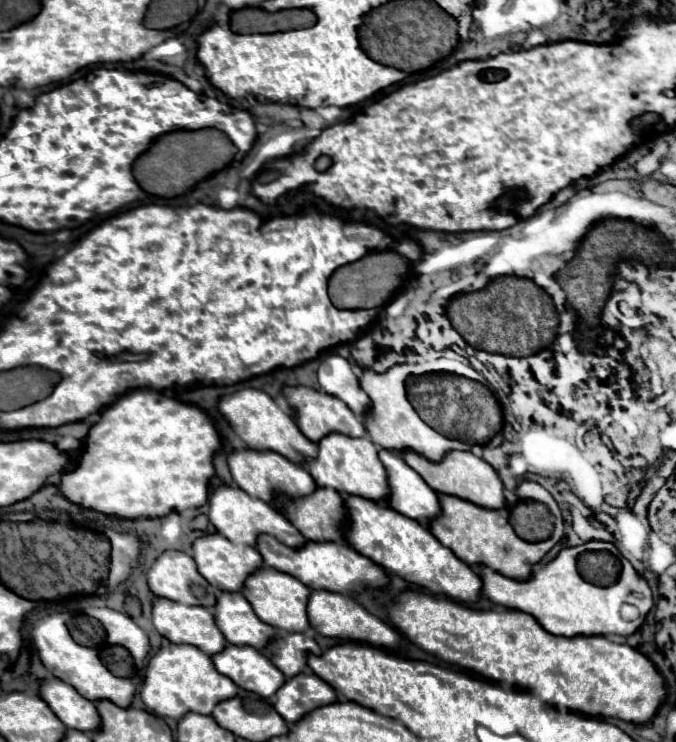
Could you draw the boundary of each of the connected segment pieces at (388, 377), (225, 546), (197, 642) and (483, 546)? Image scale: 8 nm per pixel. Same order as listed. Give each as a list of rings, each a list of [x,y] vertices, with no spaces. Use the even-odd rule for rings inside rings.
[[[407,363],[393,365],[391,369],[387,369],[385,373],[375,373],[375,371],[363,371],[363,377],[361,377],[361,389],[371,397],[373,401],[373,407],[369,409],[369,413],[365,415],[365,427],[367,427],[367,433],[371,435],[371,441],[385,447],[385,449],[393,449],[397,453],[403,453],[407,449],[423,455],[425,459],[433,461],[433,463],[439,463],[449,451],[453,449],[467,449],[469,445],[467,443],[461,443],[461,441],[455,441],[455,439],[447,439],[443,437],[441,433],[437,433],[435,429],[431,429],[427,423],[423,423],[423,419],[417,415],[417,411],[413,409],[413,405],[409,403],[407,399],[407,393],[405,393],[405,379],[408,376],[420,376],[429,374],[429,367],[431,365],[426,364],[414,364]]]
[[[219,533],[199,537],[193,543],[193,557],[195,557],[195,563],[199,567],[199,573],[213,587],[217,587],[221,591],[241,591],[245,579],[263,567],[263,557],[255,547],[239,547]]]
[[[157,597],[153,603],[153,625],[171,643],[189,643],[207,655],[219,653],[225,645],[213,613],[205,607],[181,605]]]
[[[535,481],[519,483],[517,495],[523,499],[533,499],[537,503],[547,505],[549,511],[555,515],[555,529],[549,539],[537,541],[537,543],[523,541],[515,533],[515,529],[509,521],[509,511],[491,511],[491,509],[479,508],[479,505],[475,505],[475,503],[463,501],[459,497],[451,497],[451,495],[441,495],[443,513],[435,521],[431,521],[429,529],[445,547],[449,547],[467,565],[485,565],[505,577],[511,577],[517,581],[527,581],[533,573],[533,565],[539,563],[543,559],[543,555],[563,537],[563,519],[561,519],[561,511],[557,507],[555,499],[539,483],[535,483]]]

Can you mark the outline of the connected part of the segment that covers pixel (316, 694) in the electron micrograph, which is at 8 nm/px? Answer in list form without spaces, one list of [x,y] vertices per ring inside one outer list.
[[[301,673],[287,679],[275,693],[275,709],[287,723],[297,723],[307,713],[331,705],[337,701],[337,693],[317,675]]]

